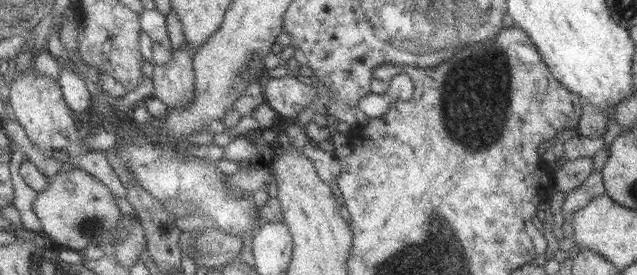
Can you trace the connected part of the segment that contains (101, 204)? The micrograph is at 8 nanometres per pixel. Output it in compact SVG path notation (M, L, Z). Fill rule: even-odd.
M80 168L59 172L49 182L47 189L38 192L32 203L33 211L39 218L41 226L43 226L43 233L48 241L55 246L70 248L71 251L83 251L90 244L101 248L105 244L109 245L114 233L121 229L121 221L125 217L116 204L117 197L110 192L109 188L93 176L92 172L80 170Z

